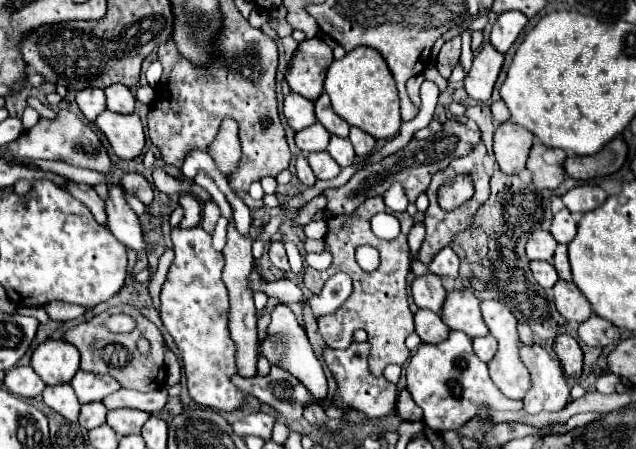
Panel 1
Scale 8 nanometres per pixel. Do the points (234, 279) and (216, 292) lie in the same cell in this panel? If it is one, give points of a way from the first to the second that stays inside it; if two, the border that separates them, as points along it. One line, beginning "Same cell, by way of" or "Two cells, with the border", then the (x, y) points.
Two cells, with the border (222, 252), (225, 260), (222, 278), (227, 286), (230, 299), (228, 328), (234, 343), (234, 360), (236, 360), (237, 369)

